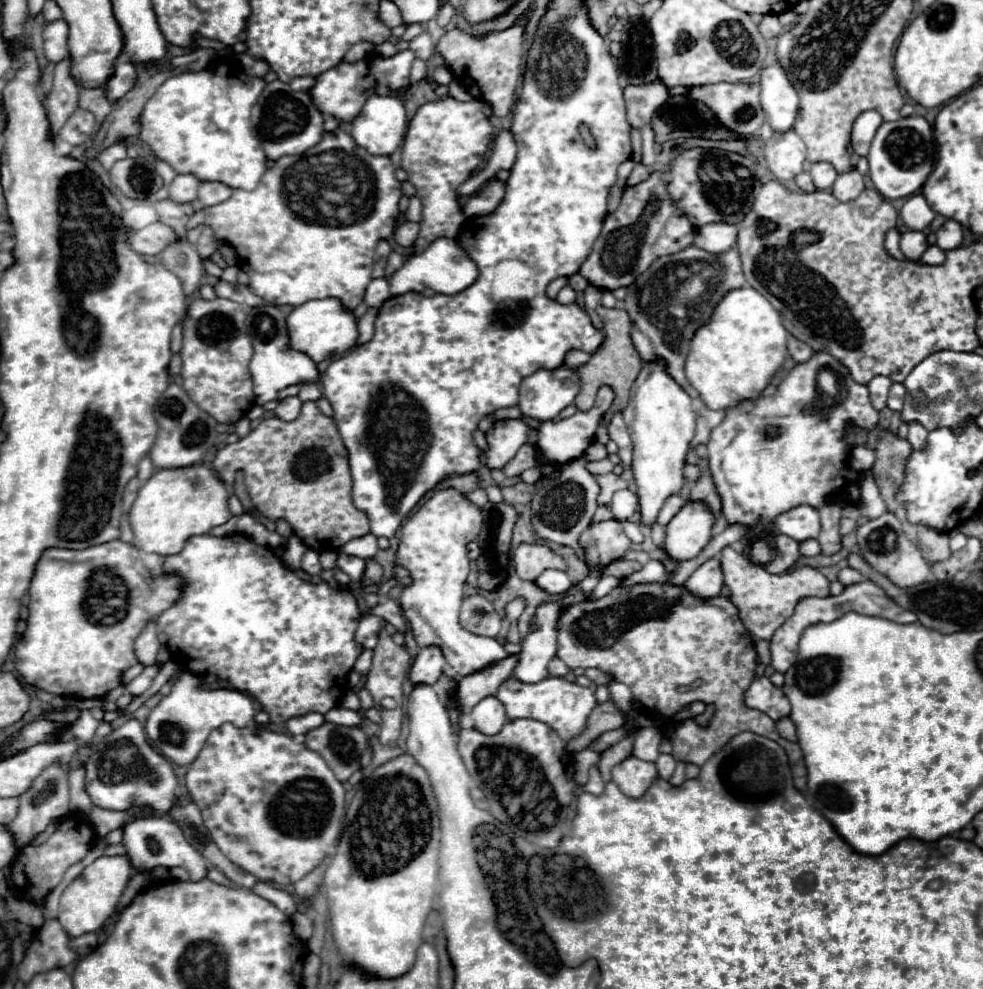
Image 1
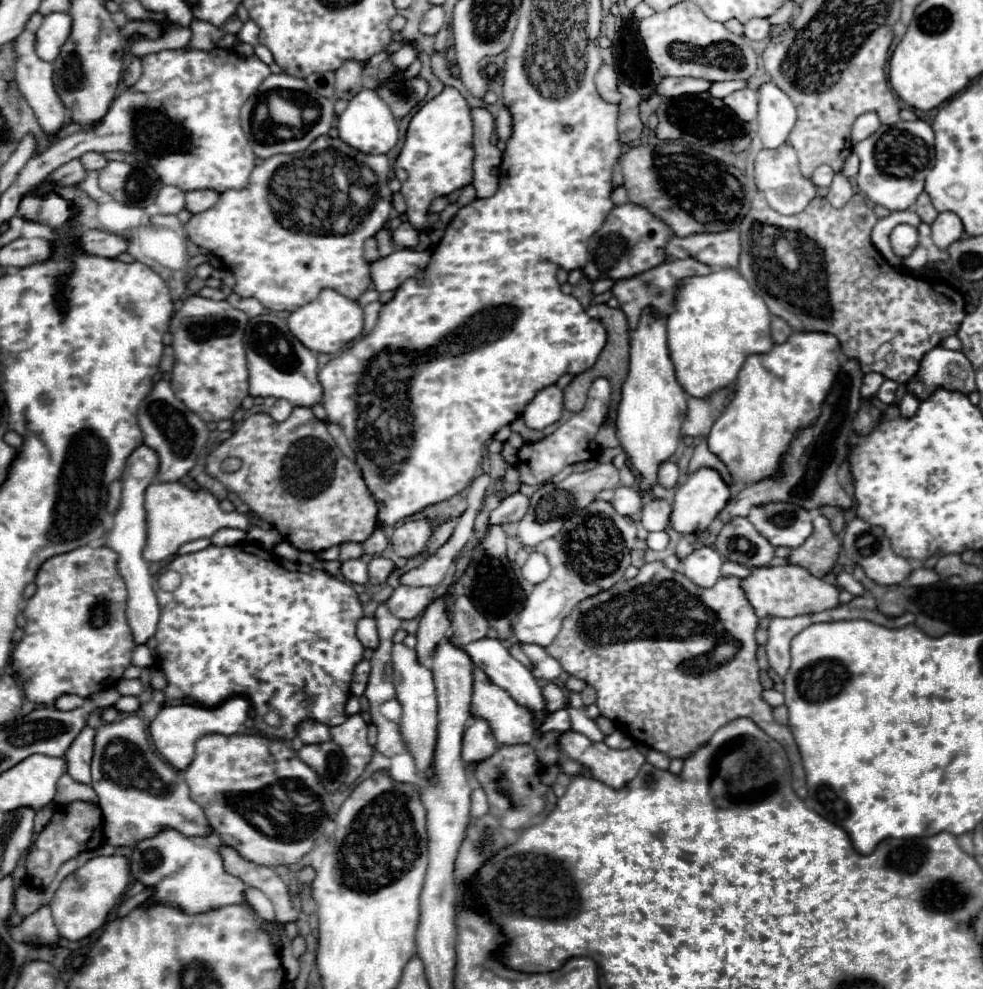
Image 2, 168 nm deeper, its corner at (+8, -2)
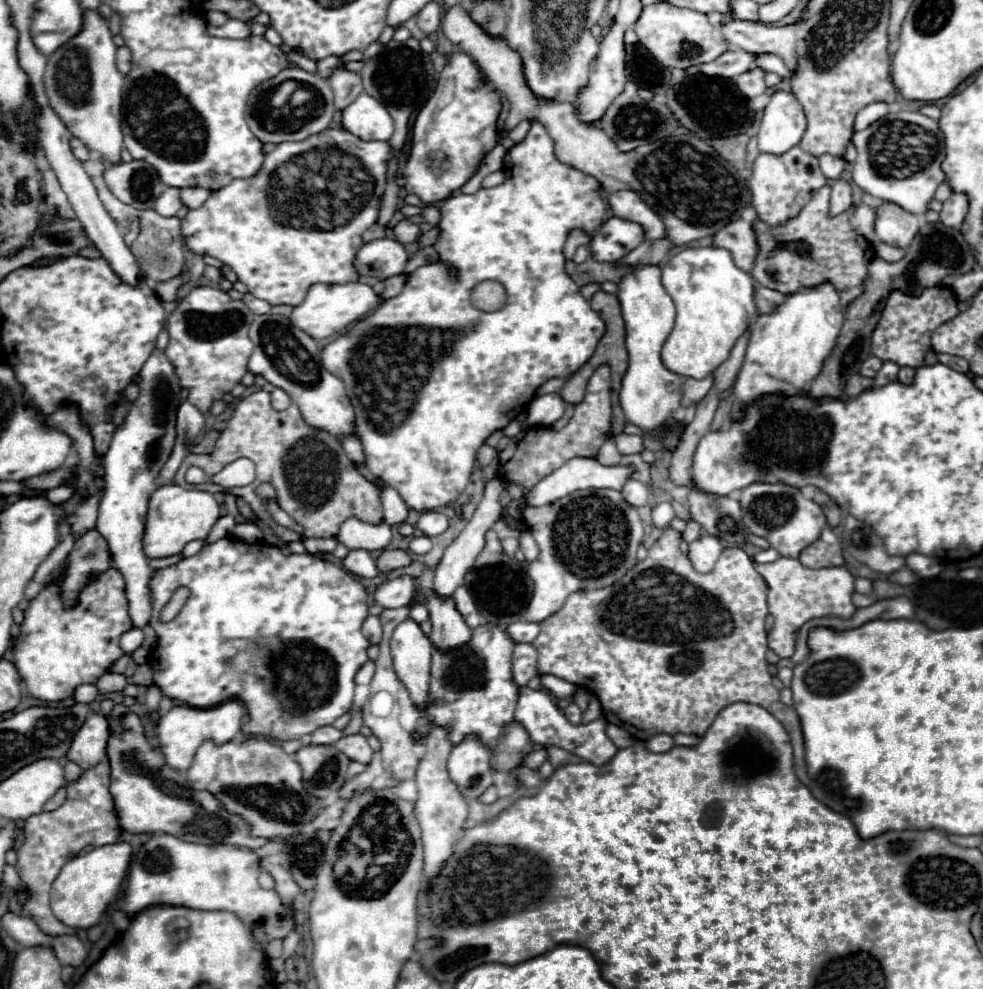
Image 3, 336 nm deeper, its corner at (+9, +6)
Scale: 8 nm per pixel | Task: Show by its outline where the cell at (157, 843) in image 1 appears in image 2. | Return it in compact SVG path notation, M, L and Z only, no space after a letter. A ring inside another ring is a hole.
M165 829L153 839L143 839L133 847L131 873L147 887L155 887L155 897L149 901L163 901L181 907L185 913L203 913L213 907L243 903L243 889L247 887L241 879L229 875L223 869L217 847L223 841L211 833L207 841L185 837L179 831Z

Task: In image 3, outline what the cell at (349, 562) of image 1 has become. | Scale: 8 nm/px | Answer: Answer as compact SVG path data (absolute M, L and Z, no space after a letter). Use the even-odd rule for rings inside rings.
M364 549L350 551L342 563L350 573L354 573L358 577L376 577L378 575L376 561L370 551L364 551Z

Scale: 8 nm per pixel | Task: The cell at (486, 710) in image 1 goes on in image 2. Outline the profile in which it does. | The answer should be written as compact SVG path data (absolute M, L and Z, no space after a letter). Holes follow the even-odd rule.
M471 719L463 733L463 759L467 763L479 763L493 755L497 749L497 741L489 731L489 723L485 719Z

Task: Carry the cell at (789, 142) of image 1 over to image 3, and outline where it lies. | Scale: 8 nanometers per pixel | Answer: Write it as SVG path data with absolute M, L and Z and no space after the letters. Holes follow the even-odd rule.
M800 147L790 149L784 155L768 155L762 153L754 161L752 167L752 179L750 179L750 191L752 191L752 209L756 211L758 219L768 223L770 227L776 227L776 223L788 223L788 219L794 219L800 209L812 199L812 195L828 183L824 173L818 167L818 159L814 155L808 155Z

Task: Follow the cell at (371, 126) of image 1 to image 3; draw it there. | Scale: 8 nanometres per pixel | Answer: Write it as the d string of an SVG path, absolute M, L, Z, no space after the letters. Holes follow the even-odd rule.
M368 93L358 95L356 101L342 111L342 125L364 141L388 141L394 131L388 109Z

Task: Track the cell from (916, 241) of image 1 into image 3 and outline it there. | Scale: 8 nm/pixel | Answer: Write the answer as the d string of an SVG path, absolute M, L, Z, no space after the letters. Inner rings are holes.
M882 201L876 207L874 233L880 241L894 247L908 247L918 229L920 229L920 219L904 211L900 205Z

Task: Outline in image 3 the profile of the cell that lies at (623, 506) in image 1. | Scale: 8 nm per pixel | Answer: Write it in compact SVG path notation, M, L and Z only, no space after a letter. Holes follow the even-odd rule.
M630 479L630 481L624 485L622 495L624 495L624 499L626 499L630 505L634 505L634 507L644 507L644 505L648 505L648 499L650 499L648 487L646 487L644 483L636 481L636 479Z

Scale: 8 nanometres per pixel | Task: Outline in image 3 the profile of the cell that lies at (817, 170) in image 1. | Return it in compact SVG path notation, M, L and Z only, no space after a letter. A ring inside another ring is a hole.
M820 155L818 161L820 161L822 173L828 179L838 179L840 173L844 171L844 167L846 167L846 161L842 157L834 157L834 155Z

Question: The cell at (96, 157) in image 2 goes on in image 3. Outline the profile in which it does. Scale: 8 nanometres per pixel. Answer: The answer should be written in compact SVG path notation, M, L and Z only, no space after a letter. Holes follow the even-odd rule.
M72 139L70 141L70 147L72 147L72 153L74 153L74 157L78 159L78 161L86 161L86 159L90 159L90 151L86 149L86 145L80 141L80 139Z

